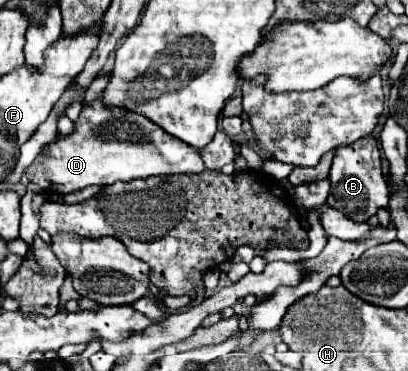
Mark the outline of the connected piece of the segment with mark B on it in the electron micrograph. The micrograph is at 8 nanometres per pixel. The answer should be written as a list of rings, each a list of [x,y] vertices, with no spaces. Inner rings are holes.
[[[364,136],[348,146],[336,148],[330,180],[332,180],[332,188],[330,188],[328,204],[332,208],[338,208],[344,216],[348,216],[358,224],[368,222],[368,218],[372,218],[380,208],[388,206],[390,194],[386,186],[386,178],[380,170],[380,150],[378,150],[378,140],[374,136]]]

